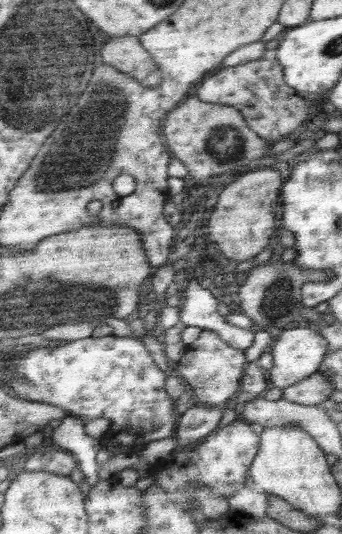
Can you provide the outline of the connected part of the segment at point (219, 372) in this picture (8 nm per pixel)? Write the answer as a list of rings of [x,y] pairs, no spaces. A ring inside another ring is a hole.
[[[203,330],[190,346],[186,346],[181,360],[174,366],[183,383],[193,391],[198,405],[225,405],[227,399],[239,389],[245,363],[243,350],[231,347],[217,332]]]

